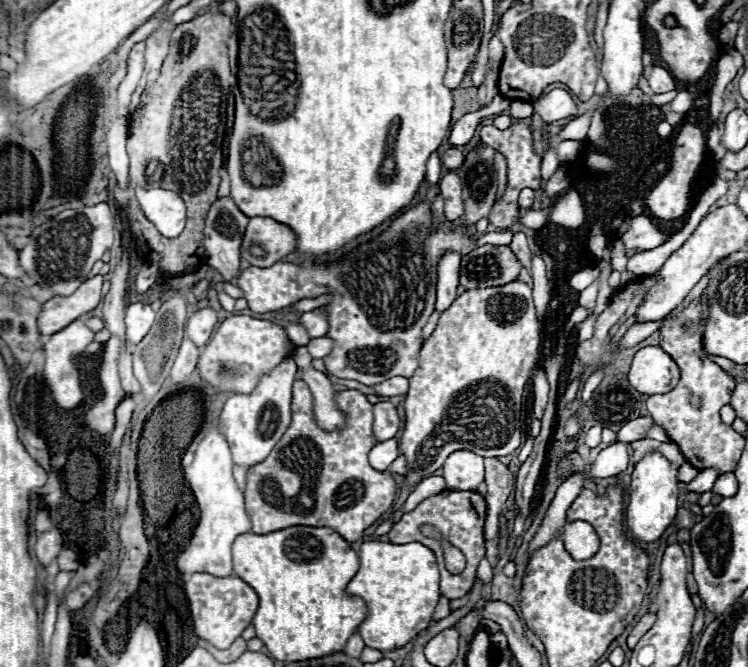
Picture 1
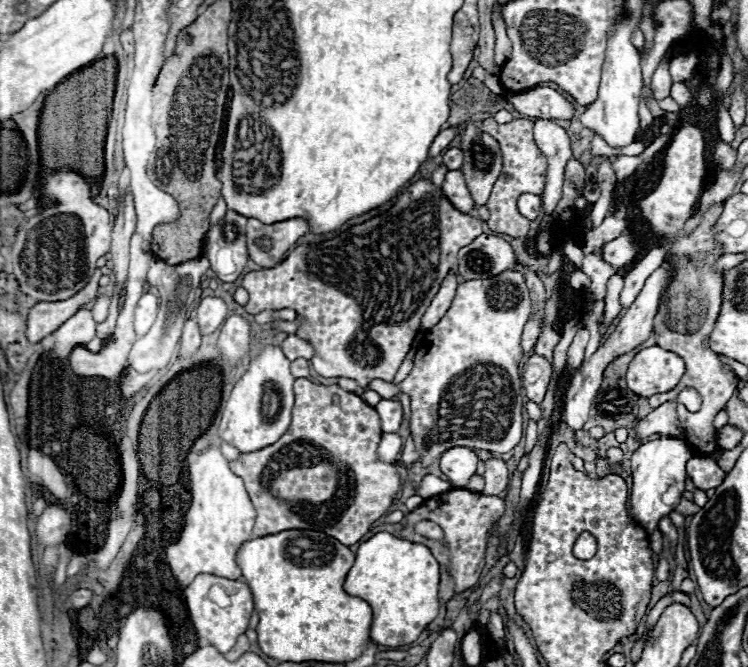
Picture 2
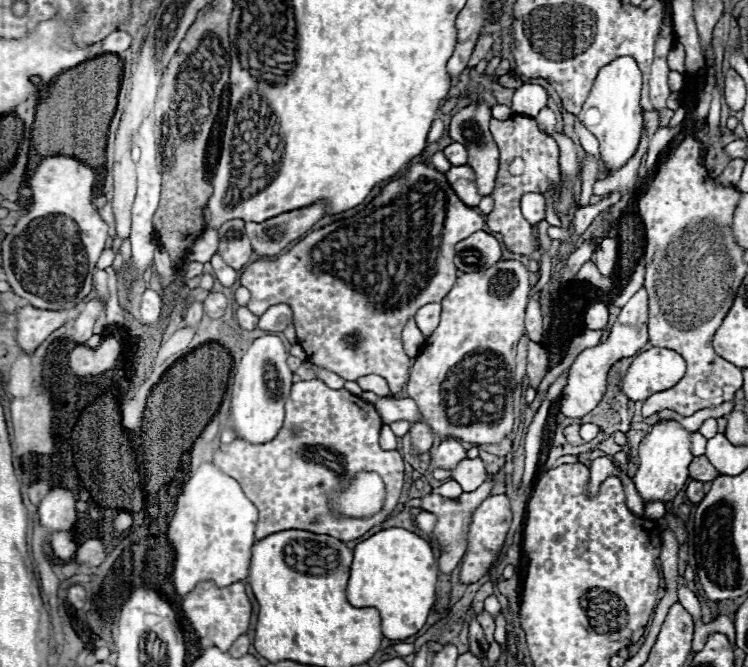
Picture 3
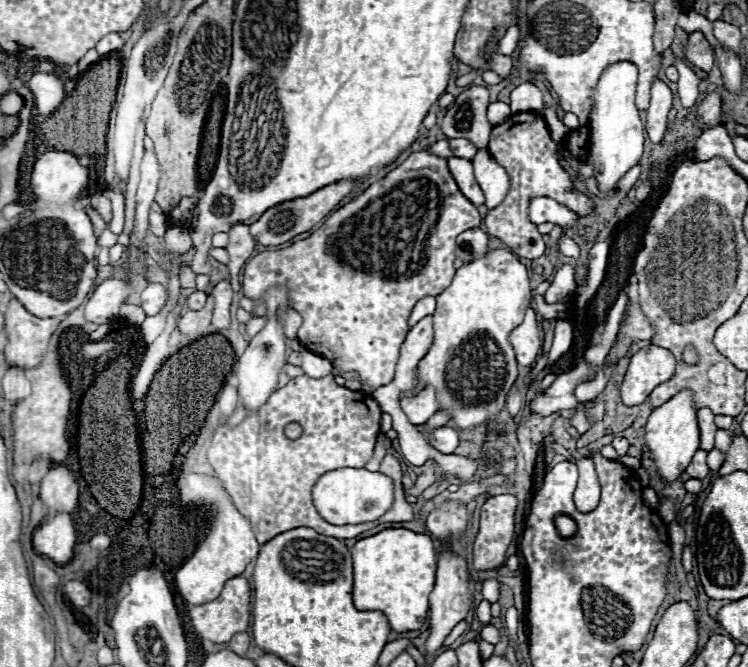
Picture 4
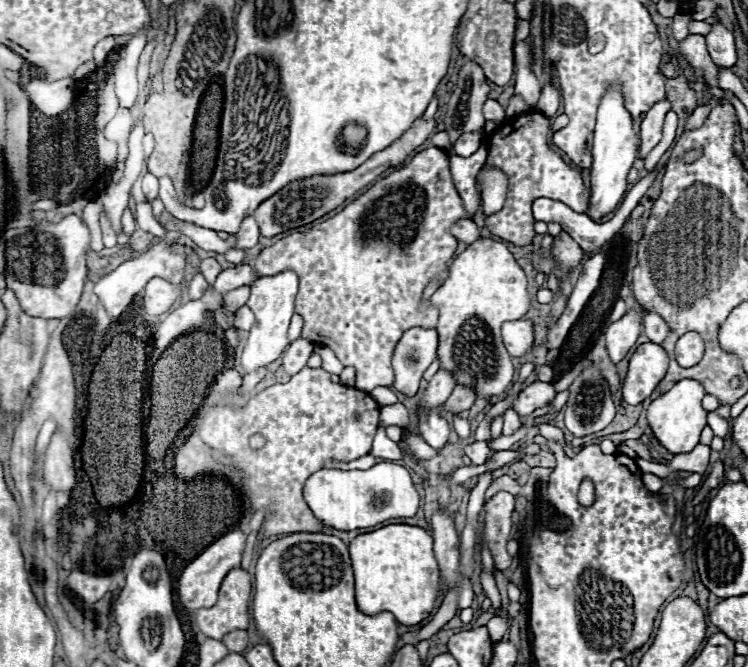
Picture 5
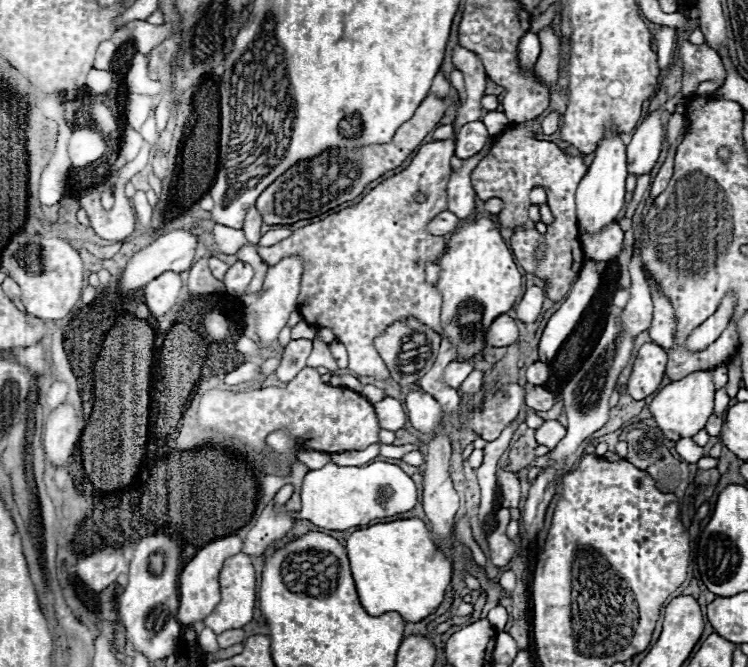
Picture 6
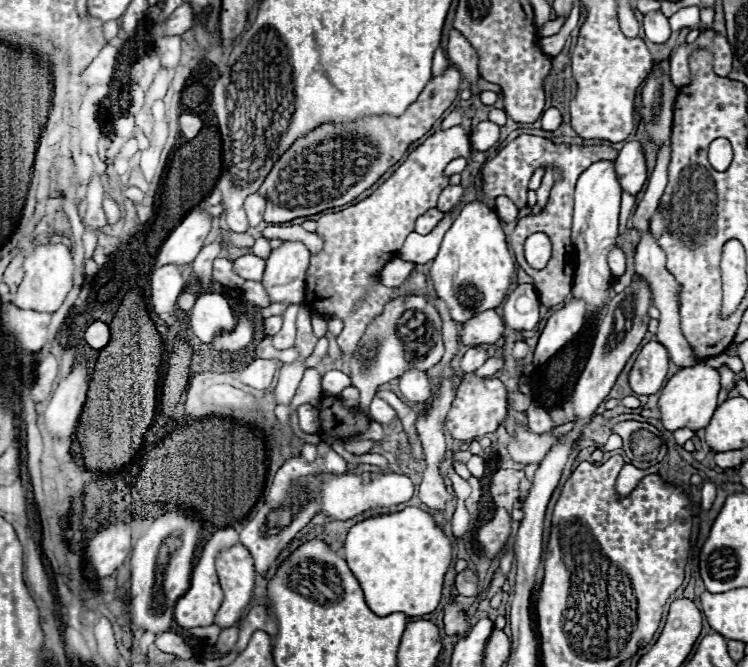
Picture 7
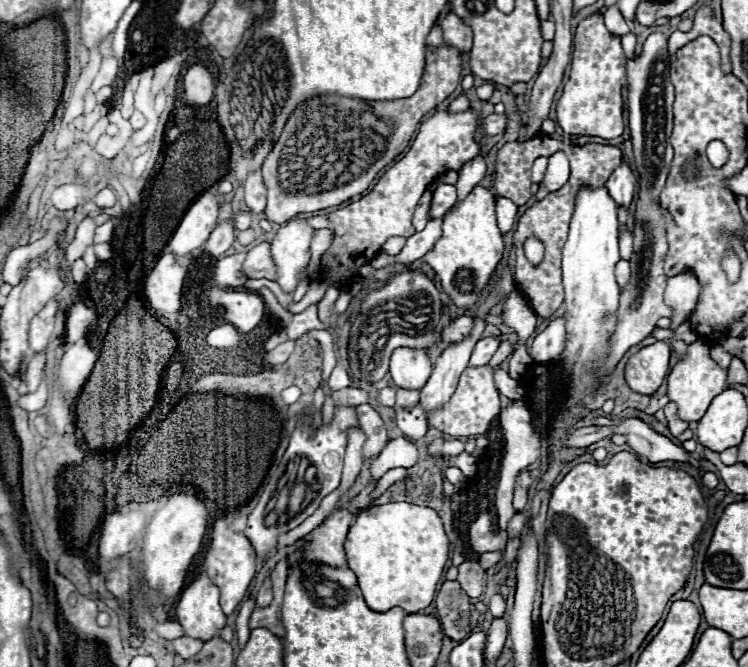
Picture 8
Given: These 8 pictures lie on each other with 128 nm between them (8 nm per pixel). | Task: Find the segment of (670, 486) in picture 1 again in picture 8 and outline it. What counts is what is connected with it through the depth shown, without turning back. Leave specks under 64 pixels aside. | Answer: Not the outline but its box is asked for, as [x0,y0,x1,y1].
[666,342,726,422]

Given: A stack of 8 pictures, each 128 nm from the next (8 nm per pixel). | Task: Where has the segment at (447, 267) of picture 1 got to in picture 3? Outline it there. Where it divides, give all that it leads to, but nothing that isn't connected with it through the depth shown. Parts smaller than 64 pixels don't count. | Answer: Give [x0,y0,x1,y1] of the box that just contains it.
[416,302,440,336]

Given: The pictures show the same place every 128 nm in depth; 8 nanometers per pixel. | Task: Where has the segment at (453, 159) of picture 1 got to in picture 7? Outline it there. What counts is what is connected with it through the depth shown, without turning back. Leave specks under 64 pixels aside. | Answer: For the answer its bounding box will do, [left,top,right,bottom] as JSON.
[468,120,500,152]

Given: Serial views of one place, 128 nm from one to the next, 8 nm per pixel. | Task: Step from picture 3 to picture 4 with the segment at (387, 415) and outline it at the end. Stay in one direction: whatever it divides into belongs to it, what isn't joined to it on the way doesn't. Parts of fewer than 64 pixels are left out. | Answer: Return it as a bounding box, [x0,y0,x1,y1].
[400,388,438,424]

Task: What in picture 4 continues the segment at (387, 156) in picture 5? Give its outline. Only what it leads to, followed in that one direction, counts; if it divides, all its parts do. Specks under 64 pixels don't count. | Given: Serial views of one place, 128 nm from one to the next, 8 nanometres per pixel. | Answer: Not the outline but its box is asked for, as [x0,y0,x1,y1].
[250,180,354,246]

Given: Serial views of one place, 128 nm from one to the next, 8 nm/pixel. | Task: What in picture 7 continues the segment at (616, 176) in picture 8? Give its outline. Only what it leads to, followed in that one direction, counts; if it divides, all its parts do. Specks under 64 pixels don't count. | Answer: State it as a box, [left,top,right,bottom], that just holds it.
[616,140,648,194]

